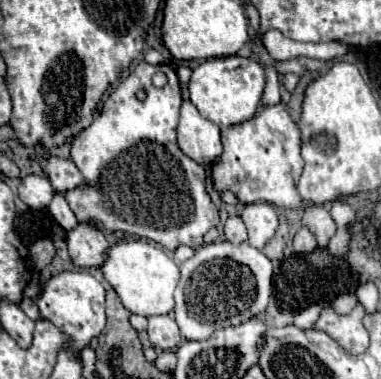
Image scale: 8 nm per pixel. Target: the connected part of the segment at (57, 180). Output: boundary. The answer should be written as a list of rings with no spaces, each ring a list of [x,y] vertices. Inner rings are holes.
[[[49,158],[45,162],[41,162],[43,170],[47,172],[53,188],[59,192],[59,194],[65,194],[73,188],[79,188],[79,186],[85,186],[85,178],[83,174],[77,170],[77,166],[71,162],[71,160],[61,160],[61,158]]]

